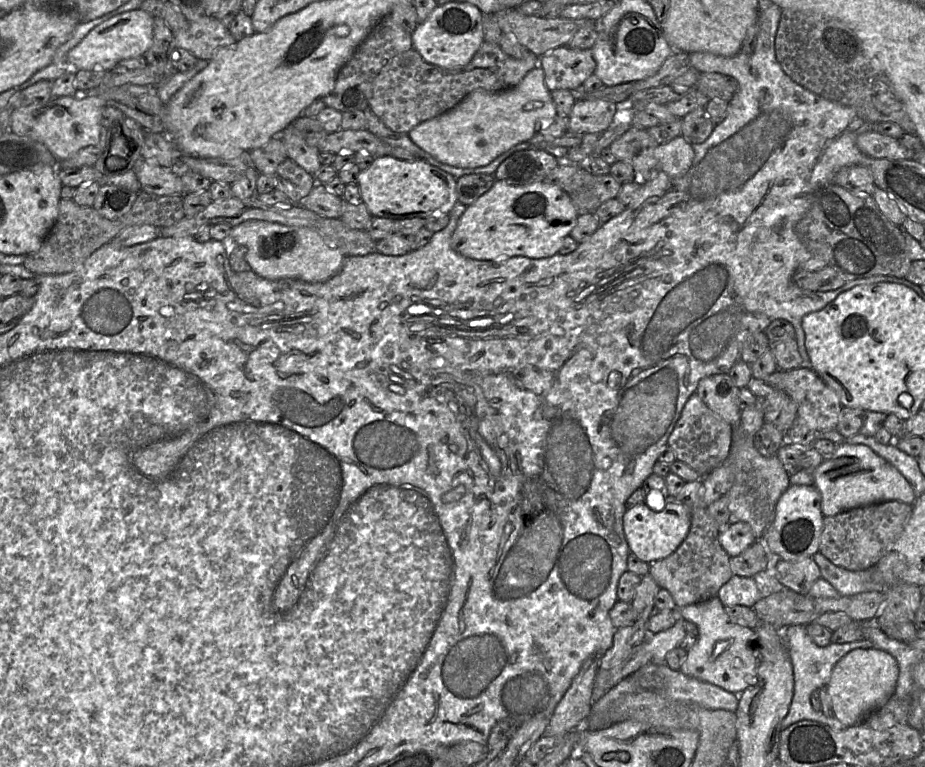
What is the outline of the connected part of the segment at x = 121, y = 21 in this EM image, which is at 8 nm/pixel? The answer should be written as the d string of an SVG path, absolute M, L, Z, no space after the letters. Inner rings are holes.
M139 9L113 16L93 28L67 53L71 69L110 71L125 59L144 56L153 44L154 17Z

